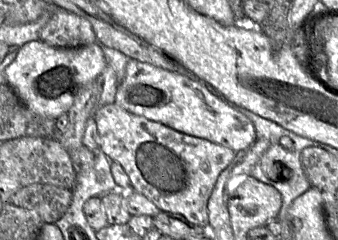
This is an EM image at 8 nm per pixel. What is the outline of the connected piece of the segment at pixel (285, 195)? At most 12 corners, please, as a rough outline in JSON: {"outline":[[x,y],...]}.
{"outline":[[246,108],[269,147],[250,176],[282,196],[276,218],[311,187],[301,153],[319,142],[288,131]]}

